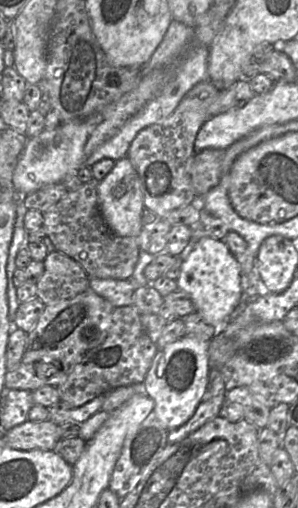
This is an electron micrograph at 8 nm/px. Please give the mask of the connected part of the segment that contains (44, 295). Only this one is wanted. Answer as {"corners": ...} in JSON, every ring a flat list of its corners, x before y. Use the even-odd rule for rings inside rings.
{"corners":[[54,251,43,260,44,273,36,283,36,297,46,306,72,299,89,289,90,277,69,256]]}

